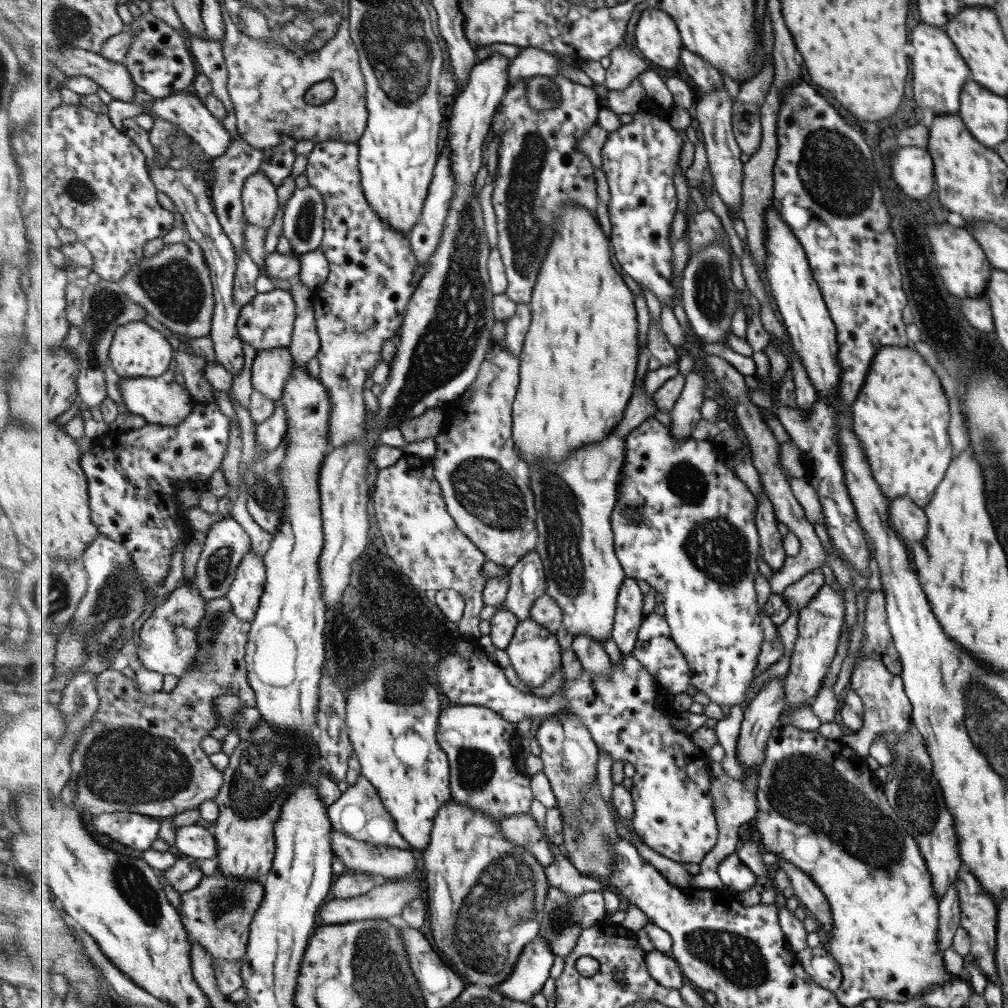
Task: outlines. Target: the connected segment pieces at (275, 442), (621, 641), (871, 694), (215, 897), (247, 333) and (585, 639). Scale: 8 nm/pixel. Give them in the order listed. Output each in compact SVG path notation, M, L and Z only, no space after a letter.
M277 399L273 416L262 425L256 426L256 442L261 443L266 451L273 452L281 444L281 440L284 440L285 433L289 431L286 412L284 400Z
M627 577L619 593L612 632L612 639L619 645L623 654L634 652L645 615L644 596L637 579Z
M874 653L864 654L858 664L853 665L849 688L861 699L862 725L852 735L843 735L839 740L854 750L859 756L868 754L868 746L880 734L902 736L910 729L911 705L905 696L902 680L898 675L891 674Z
M214 873L204 876L195 890L180 895L179 916L190 938L211 954L217 989L225 996L241 990L245 981L240 970L248 951L251 924L263 904L264 879L252 880Z
M276 288L271 292L260 293L253 303L242 308L241 317L237 321L237 330L244 343L250 344L256 354L275 348L287 348L292 344L296 315L297 306L292 291Z
M578 634L572 641L572 649L578 654L579 660L591 674L599 676L612 675L612 658L601 642L597 642L588 634Z

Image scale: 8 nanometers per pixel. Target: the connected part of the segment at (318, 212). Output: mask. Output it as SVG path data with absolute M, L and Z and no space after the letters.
M309 184L303 189L296 189L293 198L288 200L282 216L282 234L289 240L291 250L296 254L304 255L322 248L325 234L325 215L325 201L317 187Z

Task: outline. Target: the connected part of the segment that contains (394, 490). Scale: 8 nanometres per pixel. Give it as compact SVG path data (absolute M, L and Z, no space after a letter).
M404 453L397 464L380 469L372 500L386 552L399 572L409 578L417 591L451 589L460 592L466 609L458 622L459 632L464 636L463 641L478 648L482 610L487 608L483 596L488 582L483 575L487 557L451 516L442 486L435 476L433 457Z

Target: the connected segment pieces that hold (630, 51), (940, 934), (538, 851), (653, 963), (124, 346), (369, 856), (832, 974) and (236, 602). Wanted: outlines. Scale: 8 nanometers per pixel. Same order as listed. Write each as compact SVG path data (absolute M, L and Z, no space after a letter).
M634 43L618 46L609 56L611 64L605 72L606 89L612 93L631 87L634 80L647 71L647 62L641 60Z
M951 883L946 893L938 901L936 945L940 950L947 950L952 943L952 936L959 927L959 900L957 900L955 883Z
M523 813L505 818L500 822L500 827L503 829L505 839L509 839L513 845L530 849L544 867L551 866L556 859L551 838L545 837L545 827L543 834L543 830L535 823L531 814Z
M649 951L646 963L651 976L661 985L676 990L683 986L683 971L679 963L670 954L659 951Z
M131 322L119 327L109 350L113 369L123 378L158 377L174 368L174 352L171 342L153 326L145 322Z
M335 830L331 844L345 870L371 873L381 880L407 878L418 870L417 856L410 850L361 842Z
M823 944L813 948L805 947L797 955L805 974L810 976L817 986L834 992L840 985L840 966Z
M250 550L239 565L234 584L226 596L243 622L253 621L258 614L262 596L266 592L266 582L264 557Z

